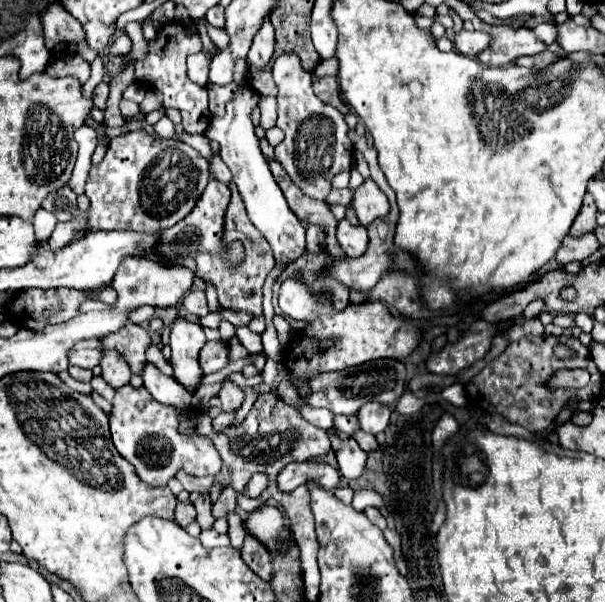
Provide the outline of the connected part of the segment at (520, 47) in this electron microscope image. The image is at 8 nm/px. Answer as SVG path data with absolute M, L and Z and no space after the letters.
M469 21L469 25L475 25L475 29L481 29L481 31L485 29L493 37L489 49L477 55L479 63L485 67L505 67L517 57L537 55L547 49L547 45L533 33L533 29L527 29L527 27L521 27L515 31L511 27L491 27L491 25L485 25L483 21Z

